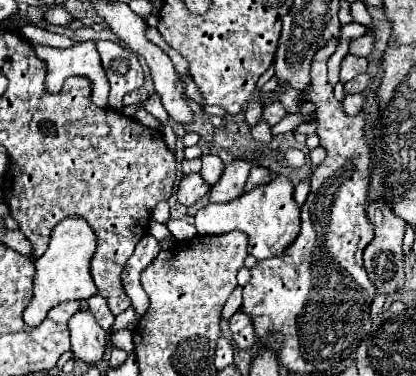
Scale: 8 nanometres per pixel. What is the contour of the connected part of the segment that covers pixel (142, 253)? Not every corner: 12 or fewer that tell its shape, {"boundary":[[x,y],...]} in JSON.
{"boundary":[[145,235],[129,257],[121,281],[137,319],[149,307],[141,271],[161,251],[153,235]]}

